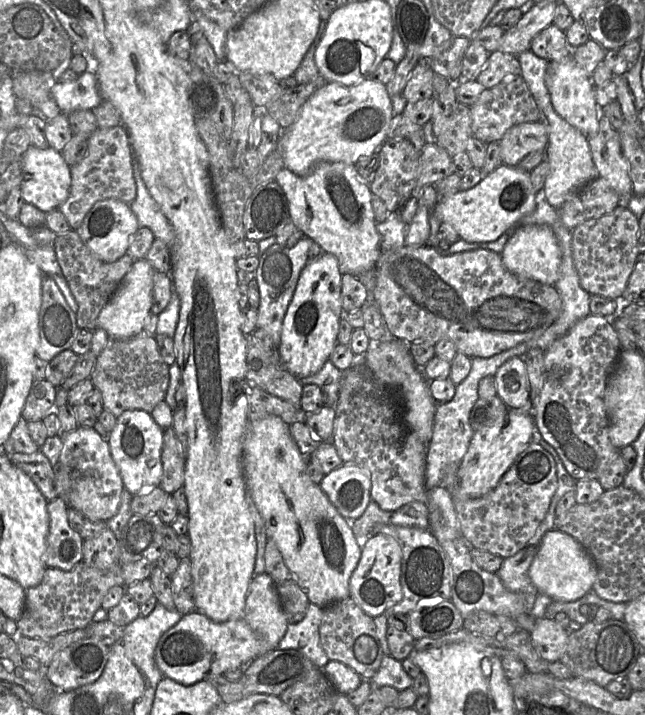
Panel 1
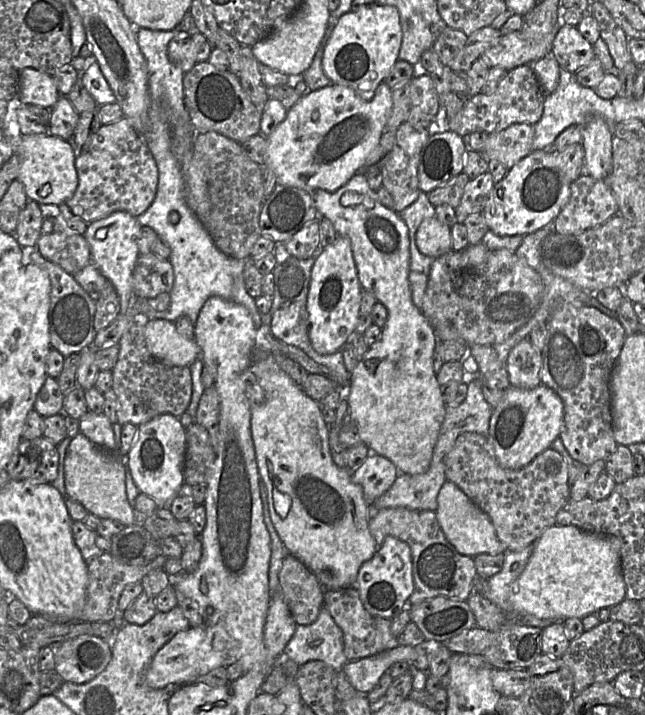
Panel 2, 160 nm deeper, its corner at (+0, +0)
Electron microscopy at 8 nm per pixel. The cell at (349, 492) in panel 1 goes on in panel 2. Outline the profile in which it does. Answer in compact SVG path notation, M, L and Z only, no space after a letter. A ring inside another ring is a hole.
M371 452L359 468L351 471L351 478L354 483L361 486L365 501L372 505L378 497L391 488L399 474L399 470L389 459Z

